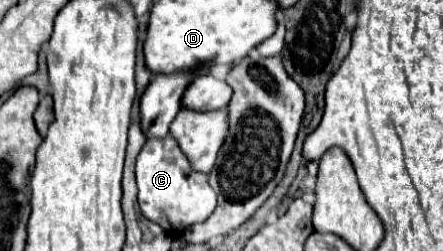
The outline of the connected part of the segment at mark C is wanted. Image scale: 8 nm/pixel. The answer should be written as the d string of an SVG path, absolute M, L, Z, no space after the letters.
M172 135L148 139L136 157L138 205L144 217L156 221L166 233L178 235L194 223L206 221L216 209L216 193L208 185L208 173L194 171Z

